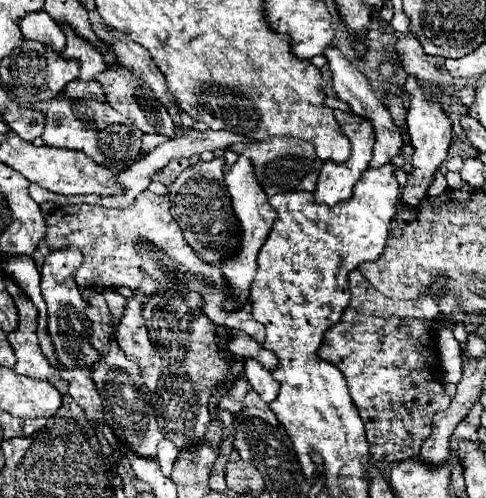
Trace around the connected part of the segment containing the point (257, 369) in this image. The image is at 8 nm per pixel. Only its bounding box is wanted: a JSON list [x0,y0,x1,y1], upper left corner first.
[243,359,279,403]

